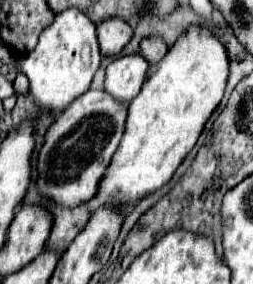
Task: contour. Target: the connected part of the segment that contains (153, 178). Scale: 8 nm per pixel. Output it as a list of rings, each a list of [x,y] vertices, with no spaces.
[[[205,22],[189,24],[185,32],[177,38],[177,42],[169,48],[169,52],[163,56],[163,60],[149,68],[149,74],[141,92],[129,102],[125,134],[113,156],[113,162],[107,174],[99,184],[97,204],[107,204],[107,200],[115,196],[115,200],[123,200],[123,204],[129,206],[139,198],[147,196],[149,192],[161,188],[165,182],[169,182],[175,170],[179,168],[179,164],[183,162],[183,158],[197,144],[197,138],[201,136],[207,120],[223,100],[227,78],[229,78],[229,54],[225,44],[213,34],[209,24]]]

